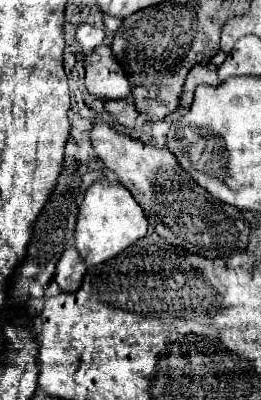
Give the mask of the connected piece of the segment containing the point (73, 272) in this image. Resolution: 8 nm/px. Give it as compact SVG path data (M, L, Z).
M76 247L66 249L56 267L56 283L60 291L76 291L82 283L84 273L86 273L86 265L80 259L80 253L76 251Z

